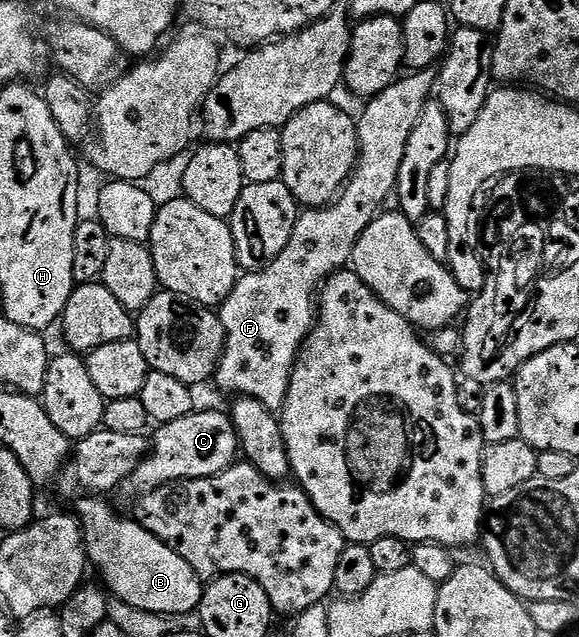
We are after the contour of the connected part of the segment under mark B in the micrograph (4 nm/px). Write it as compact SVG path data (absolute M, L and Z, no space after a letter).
M81 497L77 503L77 508L75 508L75 514L78 519L81 520L81 530L85 533L85 553L90 564L93 563L97 566L97 571L99 574L105 578L104 586L108 588L111 592L112 598L121 599L126 602L127 605L134 606L135 609L146 610L147 613L161 614L168 616L176 615L192 615L196 612L197 606L201 603L201 593L203 590L203 580L197 576L195 569L191 569L191 565L187 565L187 561L183 561L183 557L179 557L179 553L175 553L175 549L171 549L163 541L159 541L159 537L152 535L149 530L142 525L142 523L137 522L136 518L129 517L129 519L124 519L123 516L117 515L117 511L109 503L104 503L104 498L101 497Z

